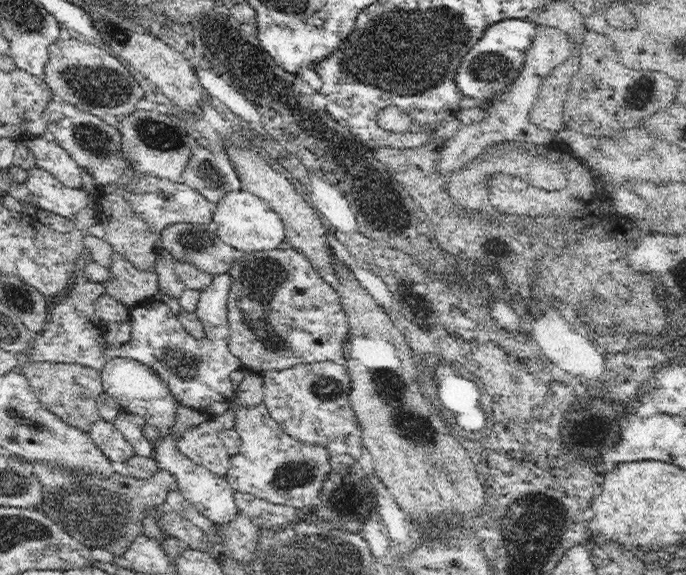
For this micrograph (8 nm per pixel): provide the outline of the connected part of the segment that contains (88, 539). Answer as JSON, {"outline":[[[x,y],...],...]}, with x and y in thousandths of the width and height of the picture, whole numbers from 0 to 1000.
{"outline":[[[47,800],[42,805],[50,830],[61,842],[61,875],[57,877],[55,885],[64,889],[114,943],[137,953],[157,953],[166,965],[179,965],[192,939],[207,930],[208,904],[233,875],[242,871],[245,852],[255,849],[254,840],[246,837],[242,817],[236,814],[230,814],[219,831],[203,833],[182,824],[173,814],[166,823],[150,828],[150,824],[128,821],[121,816],[106,817],[106,814],[83,803]]]}

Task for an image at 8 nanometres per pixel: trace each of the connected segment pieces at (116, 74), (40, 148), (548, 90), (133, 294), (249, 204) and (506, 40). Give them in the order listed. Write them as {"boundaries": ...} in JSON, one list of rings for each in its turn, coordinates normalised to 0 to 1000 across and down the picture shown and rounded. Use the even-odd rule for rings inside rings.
{"boundaries":[[[[105,61],[99,70],[83,66],[76,77],[70,77],[69,89],[70,101],[64,108],[61,136],[73,151],[76,167],[105,181],[120,195],[141,203],[163,198],[175,205],[198,190],[200,179],[208,169],[206,150],[201,150],[192,129],[166,99],[166,94],[121,70],[120,64]]],[[[73,228],[38,243],[54,275],[54,289],[74,299],[92,322],[120,329],[115,285],[79,243]]],[[[832,90],[829,97],[792,139],[781,181],[774,193],[767,197],[767,205],[778,219],[793,226],[813,230],[819,226],[819,177],[828,157],[828,146],[844,120],[847,97]]],[[[178,447],[165,449],[159,471],[168,485],[153,492],[156,510],[187,536],[195,536],[232,504],[226,473],[210,475]]],[[[350,329],[332,332],[318,351],[310,369],[310,384],[318,390],[316,409],[335,428],[350,437],[394,435],[405,431],[414,417],[414,395],[408,377],[380,344],[366,332]]],[[[735,31],[708,47],[700,73],[676,99],[666,125],[666,144],[675,165],[697,174],[697,143],[711,146],[717,160],[738,157],[761,118],[764,83],[776,77],[783,47],[781,40],[767,31]]]]}

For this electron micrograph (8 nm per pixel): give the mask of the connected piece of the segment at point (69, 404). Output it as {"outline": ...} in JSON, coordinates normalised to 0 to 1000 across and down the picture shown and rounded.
{"outline":[[[44,624],[32,637],[29,649],[44,666],[61,708],[90,734],[128,755],[133,741],[146,729],[141,699],[152,680],[147,643],[112,631],[76,631]]]}

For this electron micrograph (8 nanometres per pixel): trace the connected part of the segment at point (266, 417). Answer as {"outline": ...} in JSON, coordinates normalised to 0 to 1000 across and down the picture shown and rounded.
{"outline":[[[351,643],[337,652],[338,692],[332,703],[341,713],[341,748],[351,763],[351,777],[337,797],[331,837],[340,850],[372,859],[391,873],[430,885],[455,882],[455,870],[469,859],[472,840],[481,828],[485,786],[477,776],[440,769],[411,750],[383,699],[350,703],[345,682],[354,657]]]}

